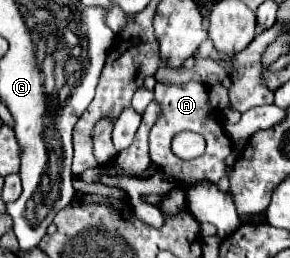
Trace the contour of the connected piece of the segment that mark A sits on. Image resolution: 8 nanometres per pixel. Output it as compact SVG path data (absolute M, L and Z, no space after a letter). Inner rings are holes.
M188 81L184 85L160 85L160 83L156 83L154 103L158 103L162 109L158 121L150 129L150 157L158 165L158 169L164 171L166 175L172 175L176 185L180 185L180 187L182 185L192 187L200 181L208 181L208 183L216 185L226 175L226 169L228 169L226 157L232 153L232 141L224 131L222 119L214 113L214 109L208 107L210 105L208 87L200 81ZM182 131L200 133L206 139L206 153L202 157L182 161L180 157L176 157L172 153L172 147L170 147L172 139L174 139L174 135L178 135Z

